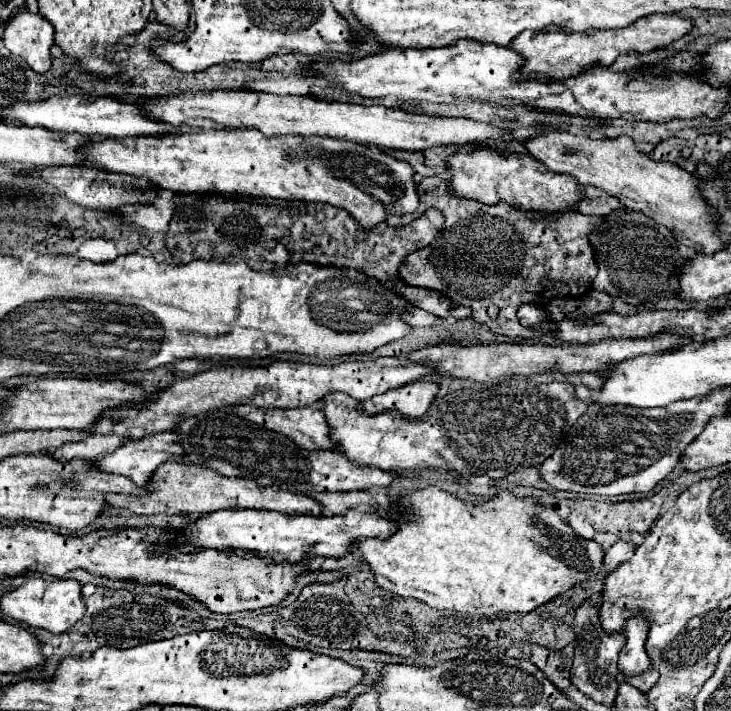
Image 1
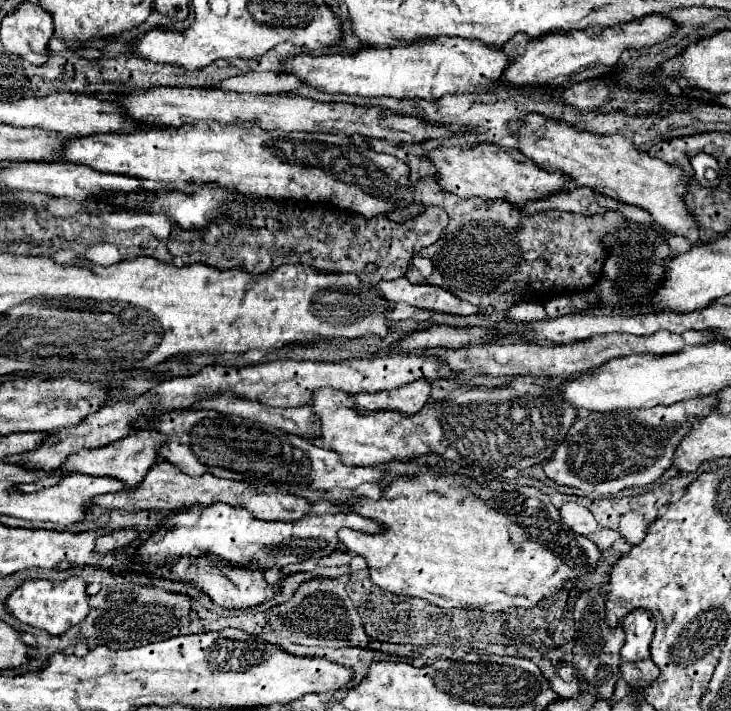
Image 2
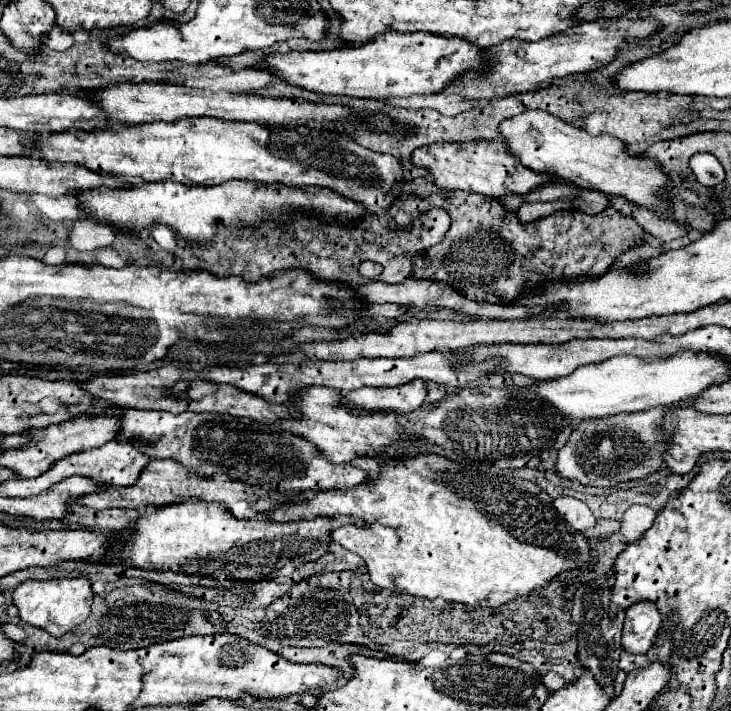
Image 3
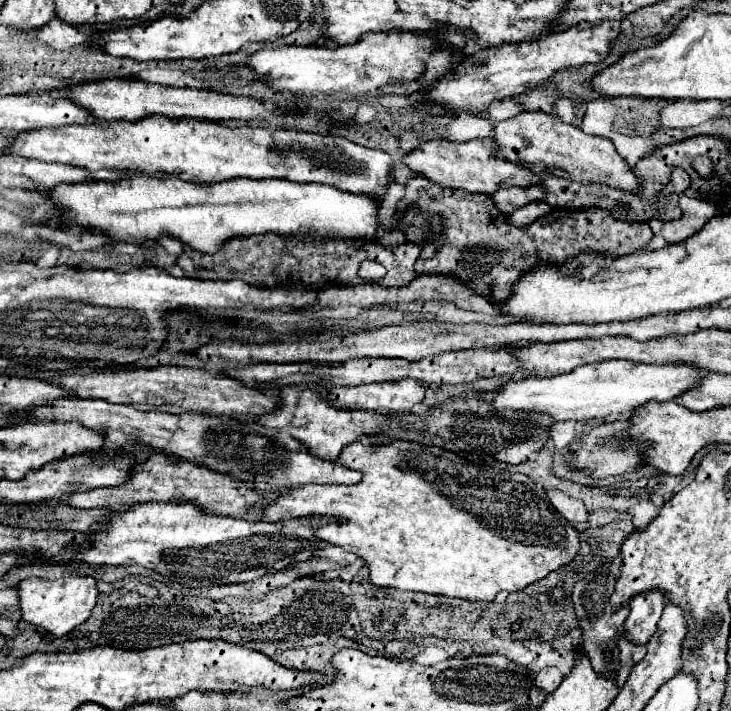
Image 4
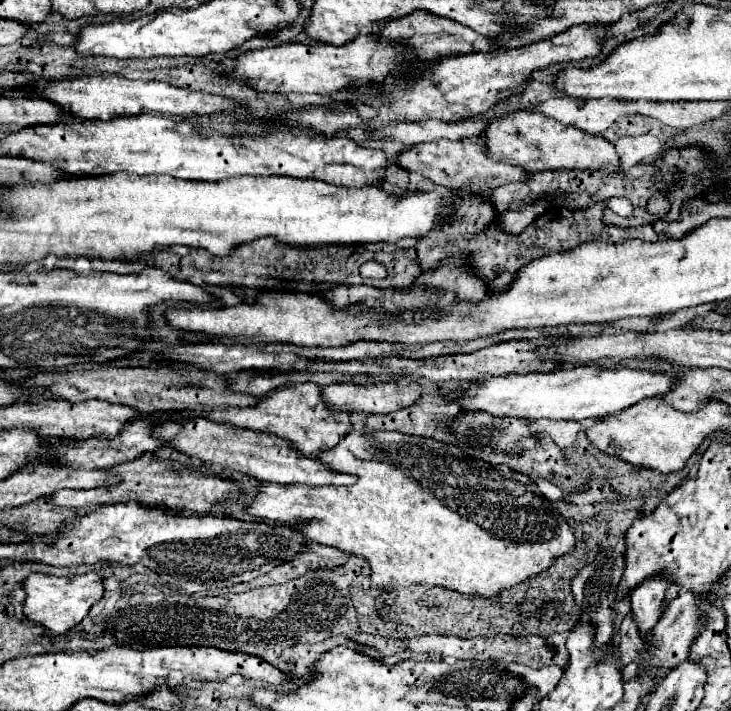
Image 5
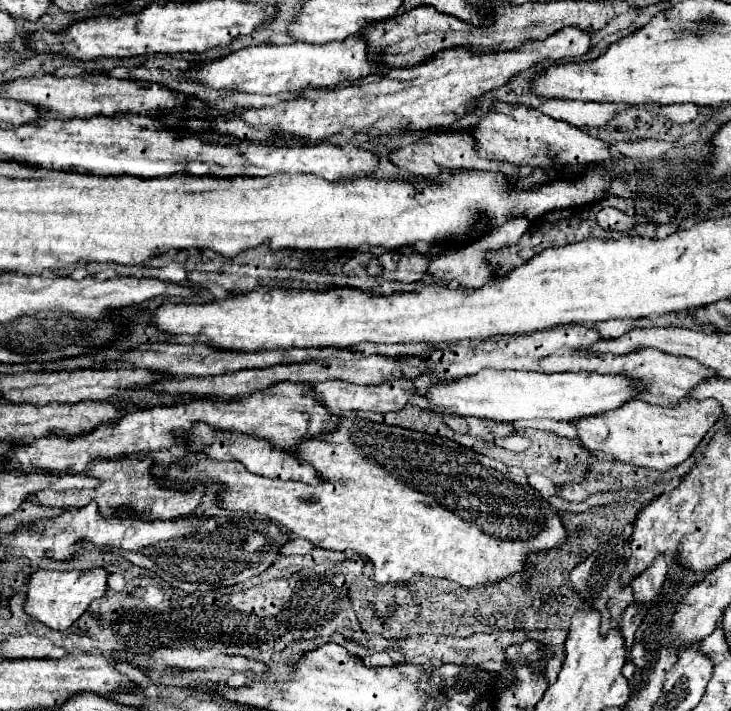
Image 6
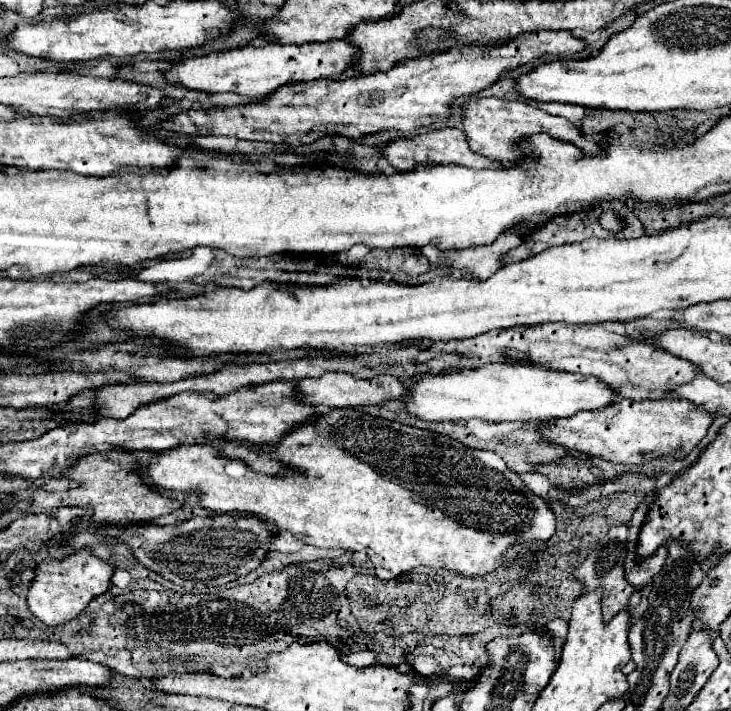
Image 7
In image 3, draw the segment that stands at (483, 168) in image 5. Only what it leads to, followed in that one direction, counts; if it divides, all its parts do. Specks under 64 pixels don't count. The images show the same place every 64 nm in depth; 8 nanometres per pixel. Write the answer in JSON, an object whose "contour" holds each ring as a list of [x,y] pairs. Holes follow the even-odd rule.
{"contour":[[[480,140],[480,142],[462,142],[462,144],[442,142],[442,144],[422,146],[414,150],[412,162],[420,168],[426,168],[434,176],[440,188],[476,192],[492,198],[504,198],[508,194],[524,196],[556,178],[554,174],[538,174],[528,166],[520,164],[520,160],[512,156],[508,146],[498,140]]]}

